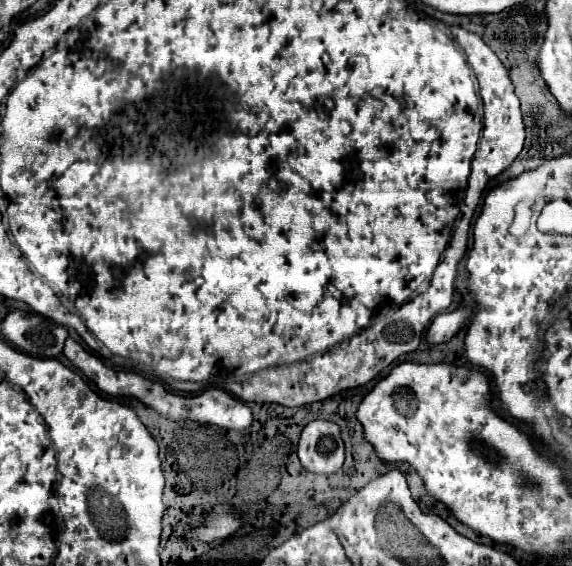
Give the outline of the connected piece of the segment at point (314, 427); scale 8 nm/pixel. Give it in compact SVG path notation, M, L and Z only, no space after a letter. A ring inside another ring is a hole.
M311 420L299 434L297 454L301 464L311 472L337 472L345 460L341 428L331 420Z

